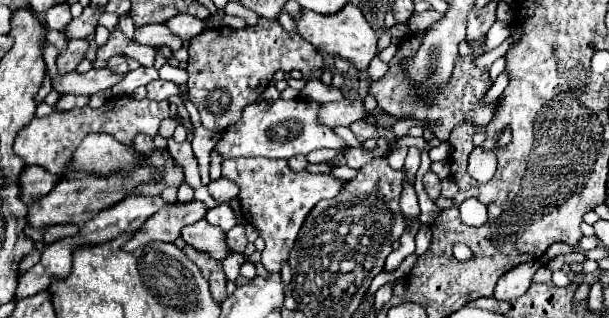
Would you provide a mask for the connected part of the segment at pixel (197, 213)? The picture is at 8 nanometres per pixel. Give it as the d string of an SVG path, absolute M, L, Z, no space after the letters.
M193 199L187 203L171 203L161 211L151 215L145 225L135 233L135 237L123 245L125 251L133 251L149 241L175 241L181 235L185 225L191 225L203 219L207 213L207 205Z

